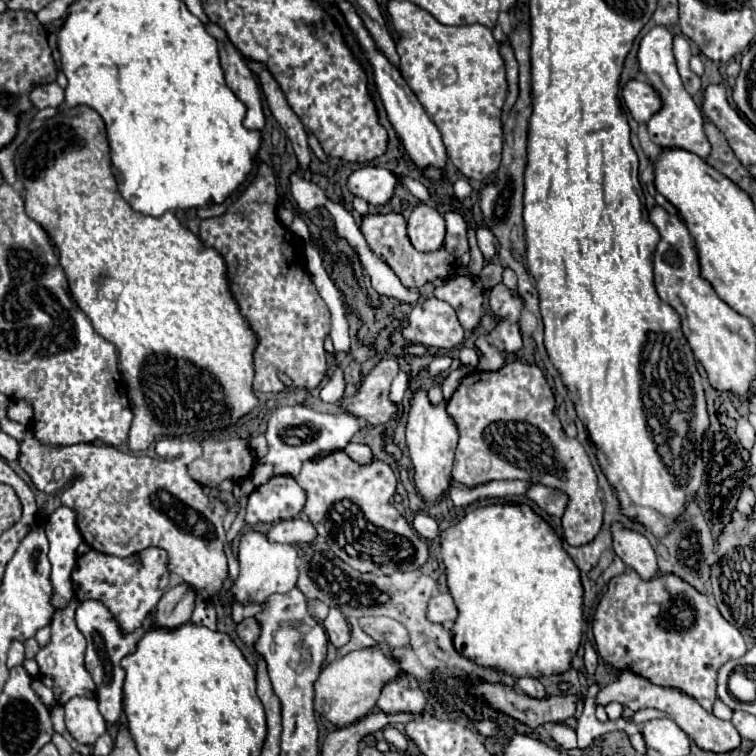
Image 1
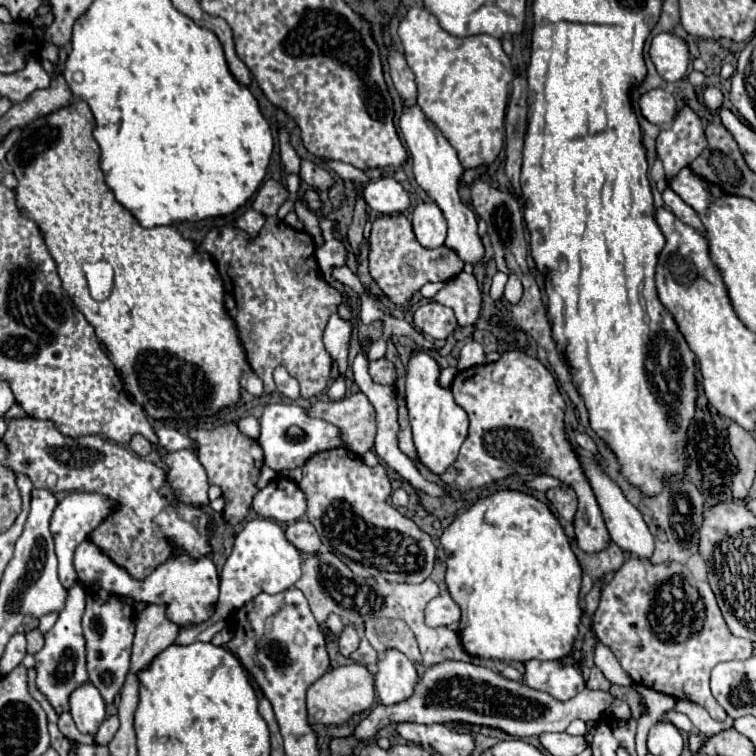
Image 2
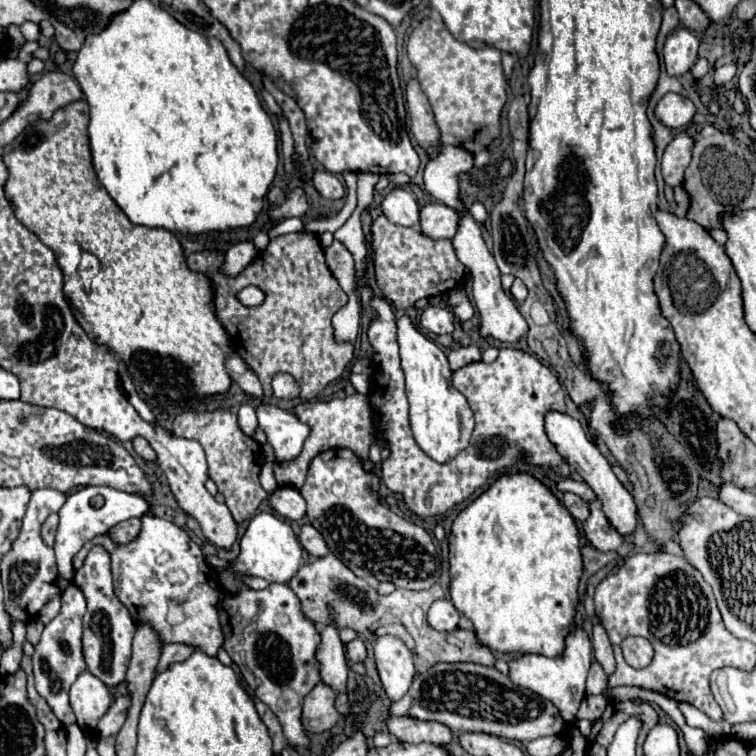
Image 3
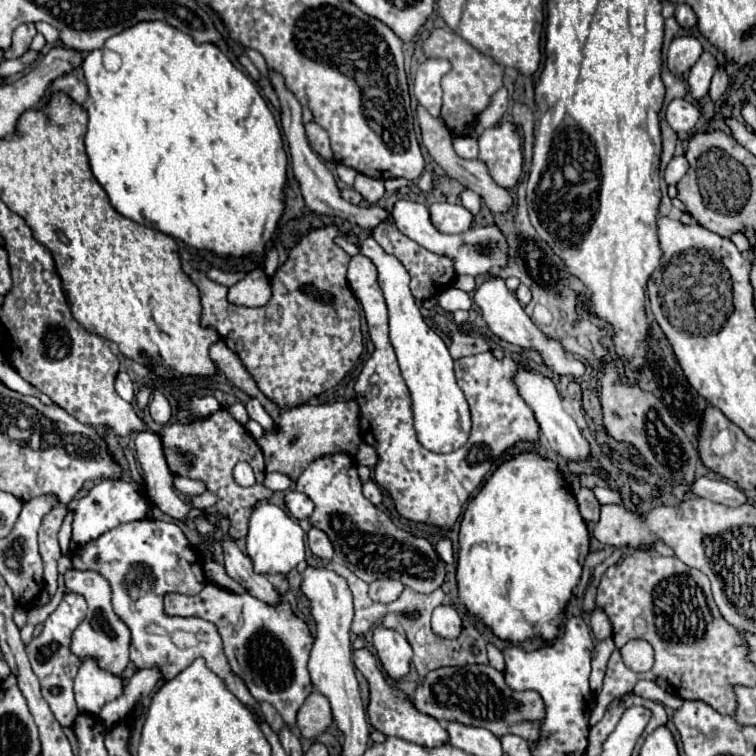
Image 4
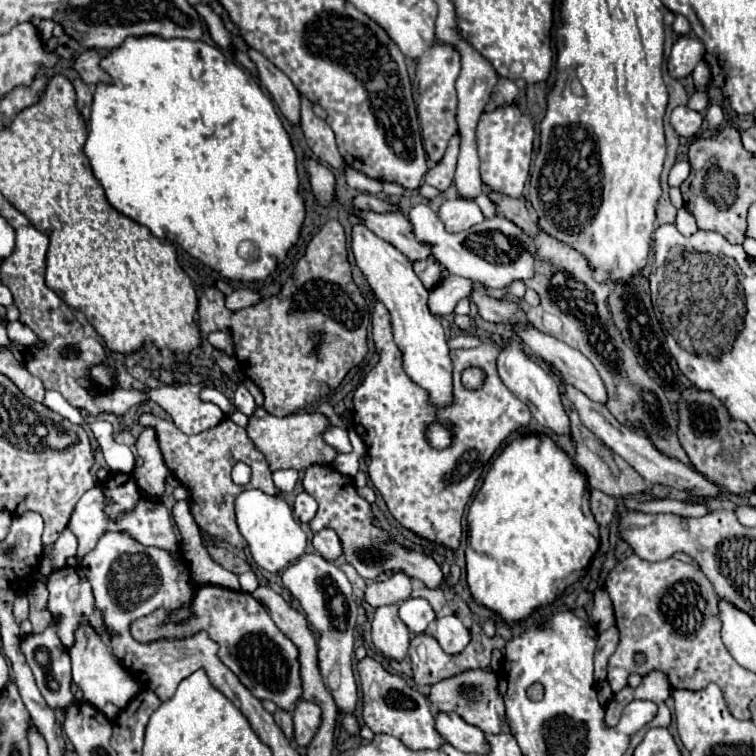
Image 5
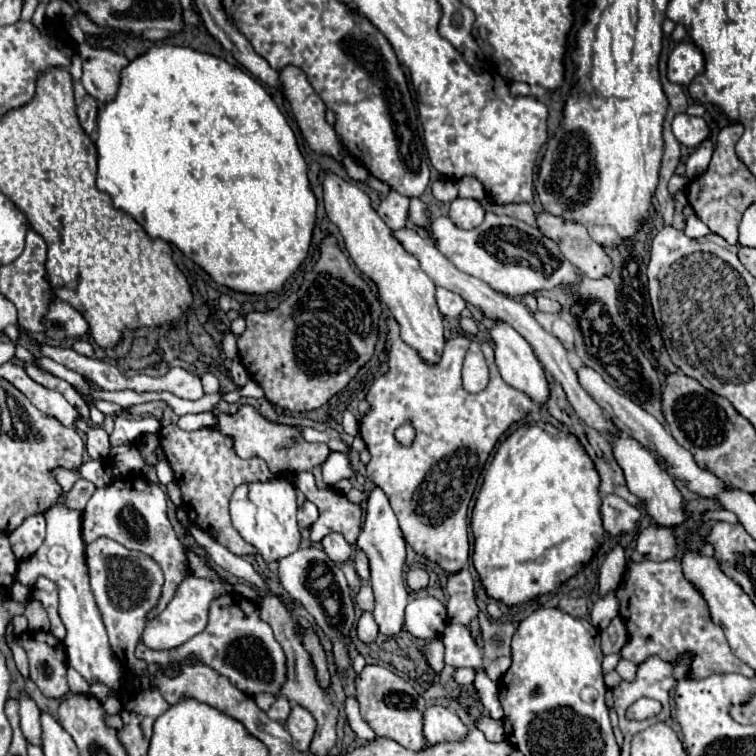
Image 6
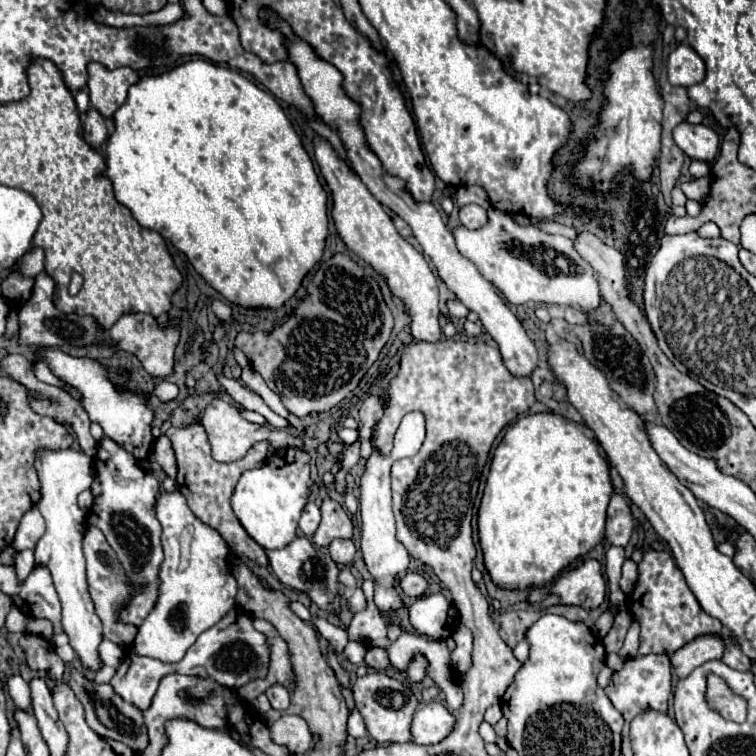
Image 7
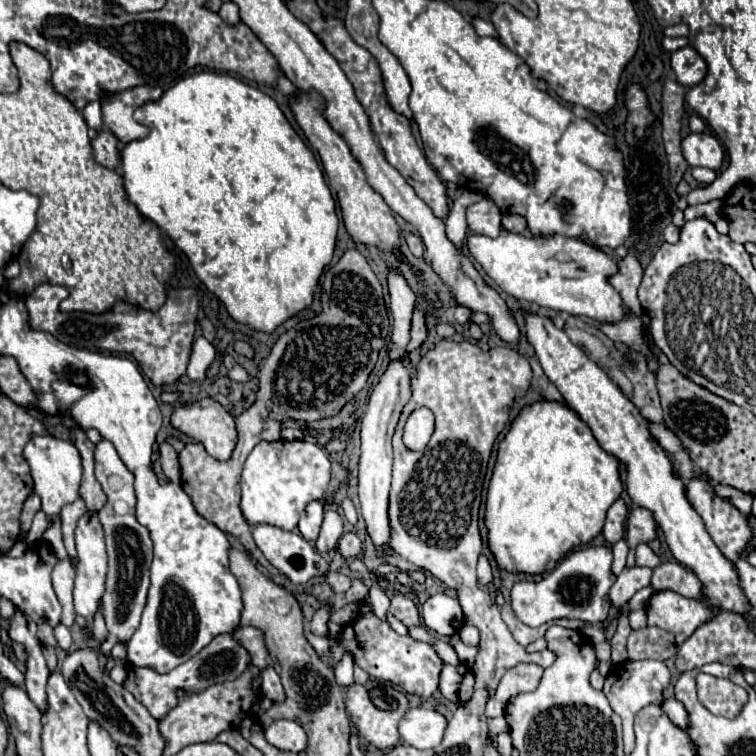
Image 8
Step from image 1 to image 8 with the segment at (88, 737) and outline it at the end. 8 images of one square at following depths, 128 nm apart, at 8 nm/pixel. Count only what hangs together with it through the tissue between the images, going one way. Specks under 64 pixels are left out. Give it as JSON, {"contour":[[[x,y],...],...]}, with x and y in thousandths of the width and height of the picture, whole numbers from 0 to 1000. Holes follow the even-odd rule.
{"contour":[[[45,577],[37,590],[32,593],[32,606],[37,608],[42,619],[42,632],[45,632],[45,651],[56,661],[56,677],[61,680],[63,698],[56,706],[56,717],[61,717],[69,728],[69,733],[77,741],[90,741],[85,717],[82,717],[82,688],[79,688],[79,675],[82,669],[98,664],[106,659],[103,646],[108,635],[108,606],[106,598],[95,585],[66,579],[66,577]]]}

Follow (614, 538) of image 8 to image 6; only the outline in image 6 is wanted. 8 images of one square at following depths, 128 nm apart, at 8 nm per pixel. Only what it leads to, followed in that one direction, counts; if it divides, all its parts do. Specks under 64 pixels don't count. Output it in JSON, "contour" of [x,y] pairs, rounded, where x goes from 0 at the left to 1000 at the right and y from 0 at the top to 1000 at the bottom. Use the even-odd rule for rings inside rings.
{"contour":[[[804,653],[796,659],[794,680],[796,680],[799,701],[807,704],[810,709],[836,701],[847,685],[844,672],[833,669],[828,661],[823,661],[820,656],[812,656],[812,653]],[[815,722],[799,741],[799,746],[794,749],[791,757],[791,786],[802,788],[804,783],[812,783],[820,775],[823,759],[828,751],[828,738],[825,738],[825,728],[820,722]]]}

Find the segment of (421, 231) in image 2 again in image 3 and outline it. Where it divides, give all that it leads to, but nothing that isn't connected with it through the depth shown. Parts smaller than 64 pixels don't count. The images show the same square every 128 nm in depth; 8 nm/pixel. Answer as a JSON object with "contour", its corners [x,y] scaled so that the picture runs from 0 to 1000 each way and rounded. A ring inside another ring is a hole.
{"contour":[[[569,267],[556,275],[556,304],[571,317],[598,315],[603,310],[603,296],[606,283],[582,267]]]}

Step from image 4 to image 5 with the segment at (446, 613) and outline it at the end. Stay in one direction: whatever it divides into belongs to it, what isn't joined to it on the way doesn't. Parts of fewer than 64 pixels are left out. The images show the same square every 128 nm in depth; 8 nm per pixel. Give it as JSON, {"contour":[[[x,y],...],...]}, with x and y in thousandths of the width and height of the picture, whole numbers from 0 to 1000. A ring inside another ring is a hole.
{"contour":[[[595,812],[595,815],[585,815],[577,820],[574,844],[587,857],[587,862],[603,865],[616,857],[619,847],[622,847],[622,836],[616,833],[616,828],[611,825],[611,820],[606,815]]]}

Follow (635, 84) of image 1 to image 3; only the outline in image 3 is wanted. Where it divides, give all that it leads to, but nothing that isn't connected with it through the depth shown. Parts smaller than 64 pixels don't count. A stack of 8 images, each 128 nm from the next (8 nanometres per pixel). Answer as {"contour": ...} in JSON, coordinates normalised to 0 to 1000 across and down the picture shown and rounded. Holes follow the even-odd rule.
{"contour":[[[889,122],[878,124],[865,143],[868,159],[884,169],[907,169],[918,151],[921,151],[918,138],[910,130]]]}

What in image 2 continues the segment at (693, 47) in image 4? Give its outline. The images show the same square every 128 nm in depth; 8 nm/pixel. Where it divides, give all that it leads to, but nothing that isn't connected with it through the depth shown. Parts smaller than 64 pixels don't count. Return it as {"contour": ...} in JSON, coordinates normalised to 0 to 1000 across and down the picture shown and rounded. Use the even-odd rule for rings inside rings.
{"contour":[[[876,42],[868,45],[860,56],[860,79],[868,87],[868,95],[881,106],[881,108],[899,108],[907,95],[910,95],[910,61],[902,50]]]}

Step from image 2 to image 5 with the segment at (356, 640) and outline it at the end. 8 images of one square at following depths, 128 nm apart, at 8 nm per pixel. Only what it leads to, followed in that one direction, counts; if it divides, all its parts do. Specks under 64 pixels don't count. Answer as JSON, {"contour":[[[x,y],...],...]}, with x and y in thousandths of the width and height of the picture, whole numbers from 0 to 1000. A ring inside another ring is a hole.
{"contour":[[[484,868],[474,876],[474,894],[479,902],[479,950],[495,971],[516,971],[532,979],[545,992],[574,992],[587,984],[577,968],[577,952],[566,937],[566,926],[542,910],[534,897],[521,894],[505,884],[503,876]]]}

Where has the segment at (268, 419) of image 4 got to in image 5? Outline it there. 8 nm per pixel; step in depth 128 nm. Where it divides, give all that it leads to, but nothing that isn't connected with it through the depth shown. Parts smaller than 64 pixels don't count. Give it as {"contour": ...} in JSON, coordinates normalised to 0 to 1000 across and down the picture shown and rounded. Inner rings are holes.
{"contour":[[[317,505],[315,513],[312,513],[312,521],[310,521],[310,537],[323,545],[325,550],[333,550],[336,542],[339,542],[339,532],[333,526],[333,521],[325,516],[325,511]]]}

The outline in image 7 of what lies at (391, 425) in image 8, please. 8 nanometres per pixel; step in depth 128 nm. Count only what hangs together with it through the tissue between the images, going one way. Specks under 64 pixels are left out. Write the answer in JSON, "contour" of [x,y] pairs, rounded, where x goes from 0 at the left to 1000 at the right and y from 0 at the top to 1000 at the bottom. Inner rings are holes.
{"contour":[[[492,598],[476,638],[476,672],[479,672],[476,728],[481,735],[484,751],[495,767],[495,799],[511,817],[516,817],[534,802],[526,786],[524,767],[532,757],[537,757],[542,743],[537,725],[524,714],[524,693],[521,693],[519,653],[516,653],[516,616],[519,616],[519,606],[508,606],[503,603],[503,598]]]}

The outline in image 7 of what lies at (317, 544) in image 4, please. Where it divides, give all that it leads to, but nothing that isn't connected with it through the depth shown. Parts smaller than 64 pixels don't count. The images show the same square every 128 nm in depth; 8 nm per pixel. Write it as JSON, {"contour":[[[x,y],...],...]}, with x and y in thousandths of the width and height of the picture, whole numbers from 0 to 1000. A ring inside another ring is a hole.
{"contour":[[[452,712],[439,714],[434,728],[437,728],[437,735],[444,746],[463,746],[466,738],[468,738],[468,730],[471,730],[468,717],[466,714],[452,714]]]}

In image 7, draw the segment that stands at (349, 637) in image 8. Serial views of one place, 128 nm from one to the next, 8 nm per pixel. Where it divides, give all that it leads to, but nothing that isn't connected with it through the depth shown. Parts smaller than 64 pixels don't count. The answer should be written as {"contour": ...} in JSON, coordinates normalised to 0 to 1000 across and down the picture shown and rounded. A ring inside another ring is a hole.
{"contour":[[[487,857],[484,862],[484,878],[495,886],[511,886],[516,884],[516,873],[513,865],[505,857]],[[550,868],[548,870],[548,876],[540,881],[540,886],[537,886],[537,892],[540,892],[540,897],[545,899],[545,902],[556,902],[561,894],[563,894],[563,870],[561,868]]]}

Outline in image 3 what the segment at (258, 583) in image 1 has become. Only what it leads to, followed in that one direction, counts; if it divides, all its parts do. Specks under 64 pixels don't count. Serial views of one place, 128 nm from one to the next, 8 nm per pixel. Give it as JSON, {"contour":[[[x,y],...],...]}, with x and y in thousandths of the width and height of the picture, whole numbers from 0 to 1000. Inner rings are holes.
{"contour":[[[344,677],[331,688],[323,709],[317,712],[317,733],[307,743],[283,738],[283,741],[278,741],[278,746],[291,757],[288,767],[291,767],[294,780],[312,786],[320,778],[325,778],[325,772],[320,770],[320,762],[341,762],[357,772],[360,770],[381,772],[394,757],[397,741],[399,741],[399,725],[392,714],[389,701],[384,698],[384,693],[357,677]],[[220,852],[217,868],[212,870],[206,889],[217,889],[217,884],[222,884],[222,878],[228,878],[228,873],[246,873],[254,862],[257,862],[257,854],[249,854],[249,852]]]}

